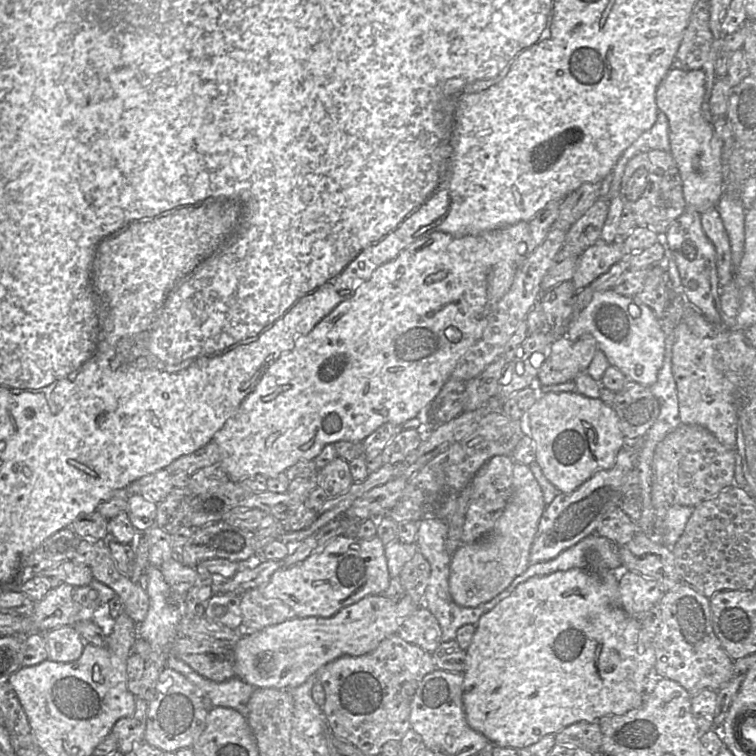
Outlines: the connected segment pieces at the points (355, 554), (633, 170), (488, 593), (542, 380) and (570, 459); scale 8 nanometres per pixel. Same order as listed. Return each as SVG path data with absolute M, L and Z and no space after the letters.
M338 536L326 543L322 548L314 551L302 562L282 567L277 570L269 581L258 587L265 598L278 598L295 612L297 618L334 616L339 610L368 596L379 596L389 587L387 559L384 544L377 537L359 539L357 537Z
M657 149L639 153L628 162L620 186L620 197L624 207L634 213L637 226L651 228L659 235L664 235L688 207L674 158L670 152Z
M515 462L513 468L513 493L493 530L476 542L462 544L452 554L449 588L451 597L457 605L475 608L486 603L503 592L516 577L527 570L530 565L530 550L546 506L541 487L529 466Z
M584 333L578 340L561 335L550 345L548 356L539 369L537 381L542 386L574 380L587 371L598 350L596 339Z
M577 391L541 393L527 412L527 433L535 444L535 461L562 493L572 493L596 471L611 469L626 440L614 408Z

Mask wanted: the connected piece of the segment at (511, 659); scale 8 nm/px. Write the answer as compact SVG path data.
M572 568L549 575L534 576L518 585L508 597L480 617L472 641L466 649L462 684L466 720L473 730L483 734L492 744L499 747L521 749L537 743L548 734L557 734L571 724L581 721L599 723L604 716L622 715L642 704L644 695L650 693L656 681L660 679L655 670L654 636L643 629L641 619L629 615L623 608L619 593L620 571L624 569L591 571L590 568Z

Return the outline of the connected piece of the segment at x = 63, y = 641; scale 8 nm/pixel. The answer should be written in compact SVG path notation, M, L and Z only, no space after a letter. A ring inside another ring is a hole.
M62 626L44 634L47 659L72 662L80 658L85 642L73 626Z

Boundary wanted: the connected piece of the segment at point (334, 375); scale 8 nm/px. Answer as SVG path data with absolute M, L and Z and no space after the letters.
M524 221L479 235L453 236L442 231L433 231L404 249L394 260L380 266L351 297L336 306L307 336L300 339L291 351L281 355L268 367L237 413L215 434L213 441L220 448L220 465L230 480L239 482L256 475L273 478L297 462L315 459L327 444L340 441L362 443L386 423L403 425L412 419L422 418L451 377L460 358L482 337L497 303L510 289L518 267L526 259L519 255L518 247L528 233L529 222Z

